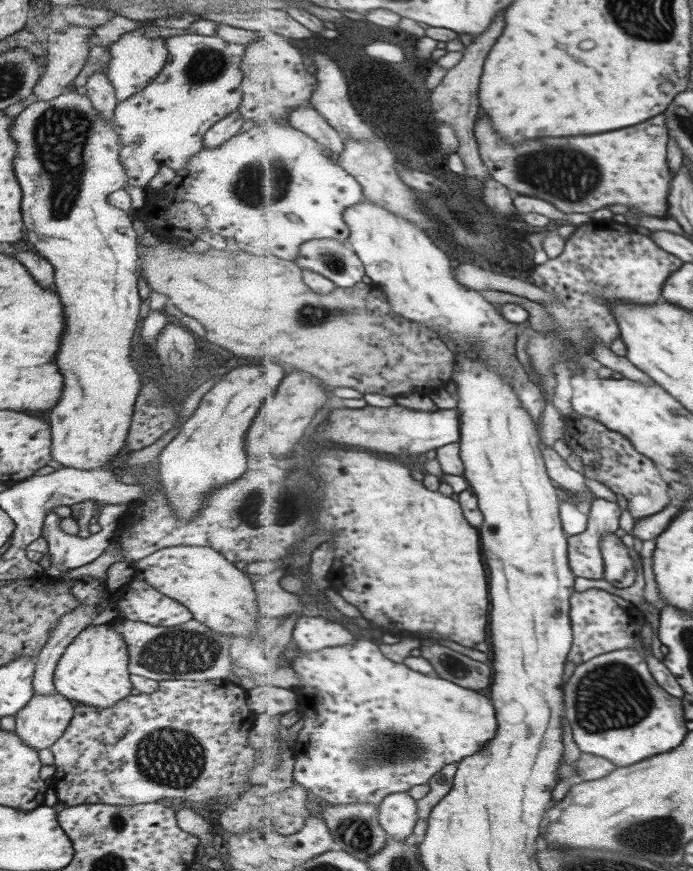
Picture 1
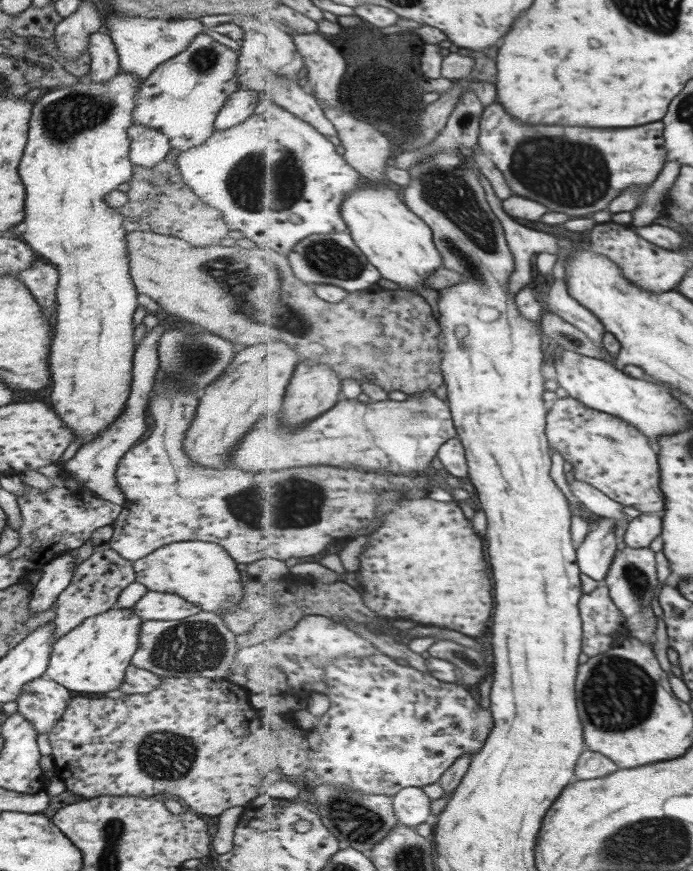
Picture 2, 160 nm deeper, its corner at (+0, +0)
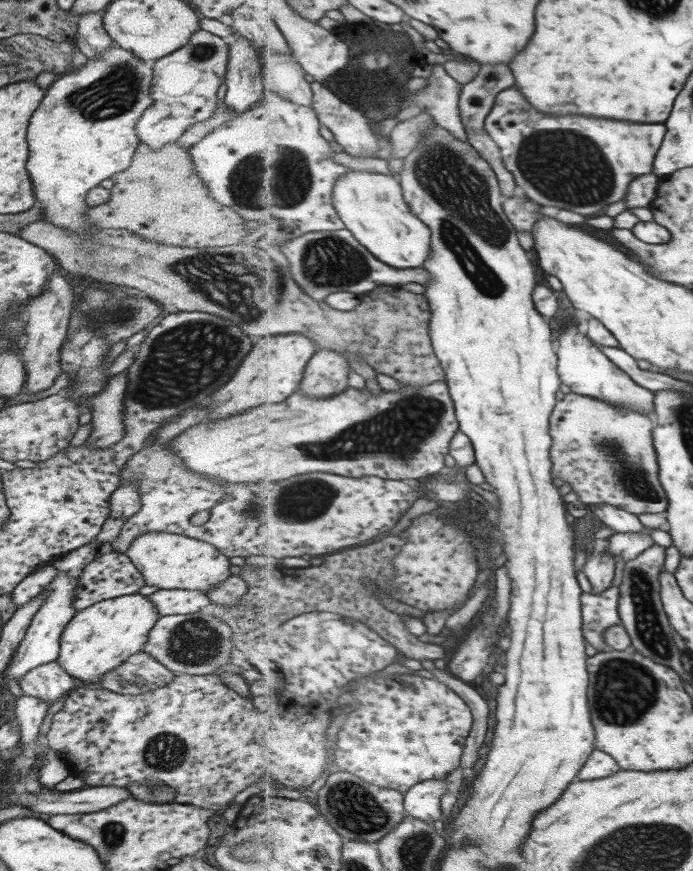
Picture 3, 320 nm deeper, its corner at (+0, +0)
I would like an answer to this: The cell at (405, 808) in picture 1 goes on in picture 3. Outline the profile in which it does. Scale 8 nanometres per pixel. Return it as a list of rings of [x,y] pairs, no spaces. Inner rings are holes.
[[[427,780],[404,793],[404,805],[407,814],[420,818],[428,823],[435,820],[443,821],[444,812],[441,810],[441,801],[450,791],[445,780]]]

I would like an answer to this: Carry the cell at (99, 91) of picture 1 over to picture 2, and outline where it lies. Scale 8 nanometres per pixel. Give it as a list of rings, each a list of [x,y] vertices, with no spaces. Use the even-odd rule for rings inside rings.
[[[97,31],[89,35],[86,52],[90,56],[87,73],[91,81],[105,82],[120,68],[118,54],[107,34]]]

